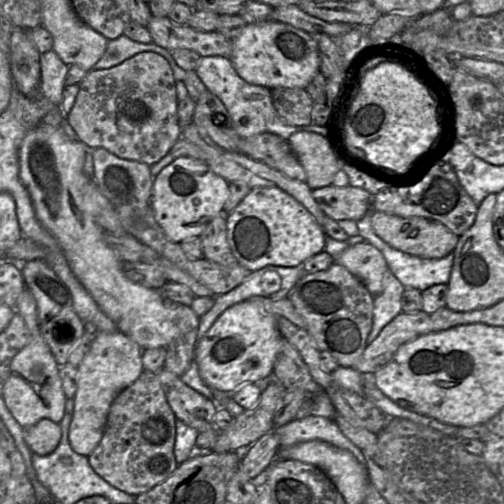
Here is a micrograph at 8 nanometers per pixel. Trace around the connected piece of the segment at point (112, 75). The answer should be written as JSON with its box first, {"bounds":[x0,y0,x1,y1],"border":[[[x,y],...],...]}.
{"bounds":[67,51,181,166],"border":[[[147,51],[117,66],[89,71],[80,83],[67,120],[79,140],[87,146],[105,148],[119,158],[151,166],[170,153],[181,137],[178,103],[169,62],[161,55]]]}

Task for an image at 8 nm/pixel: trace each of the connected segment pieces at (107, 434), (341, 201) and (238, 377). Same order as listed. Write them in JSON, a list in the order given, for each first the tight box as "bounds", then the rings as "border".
[{"bounds":[88,371,178,495],"border":[[[144,371],[113,401],[103,437],[88,456],[89,464],[106,482],[129,495],[148,492],[178,467],[174,454],[176,422],[157,373]]]},{"bounds":[311,185,373,221],"border":[[[334,185],[312,190],[311,195],[324,214],[335,221],[362,219],[371,209],[373,195],[362,188]]]},{"bounds":[195,300,282,392],"border":[[[250,300],[229,307],[196,343],[195,362],[203,382],[213,391],[233,392],[245,384],[254,384],[273,375],[282,336],[274,317],[261,304]]]}]

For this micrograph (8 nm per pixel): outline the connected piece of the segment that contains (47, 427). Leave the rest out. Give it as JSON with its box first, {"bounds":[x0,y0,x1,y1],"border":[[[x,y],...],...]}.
{"bounds":[23,419,62,456],"border":[[[43,419],[23,430],[24,441],[33,454],[46,456],[57,448],[62,431],[59,423]]]}

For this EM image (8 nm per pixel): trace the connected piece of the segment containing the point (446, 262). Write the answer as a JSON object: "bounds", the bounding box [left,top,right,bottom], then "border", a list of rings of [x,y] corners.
{"bounds":[378,238,454,292],"border":[[[381,238],[378,249],[384,256],[392,274],[405,288],[415,288],[421,292],[436,284],[448,284],[454,254],[451,252],[441,259],[425,259],[412,256],[392,248]]]}

